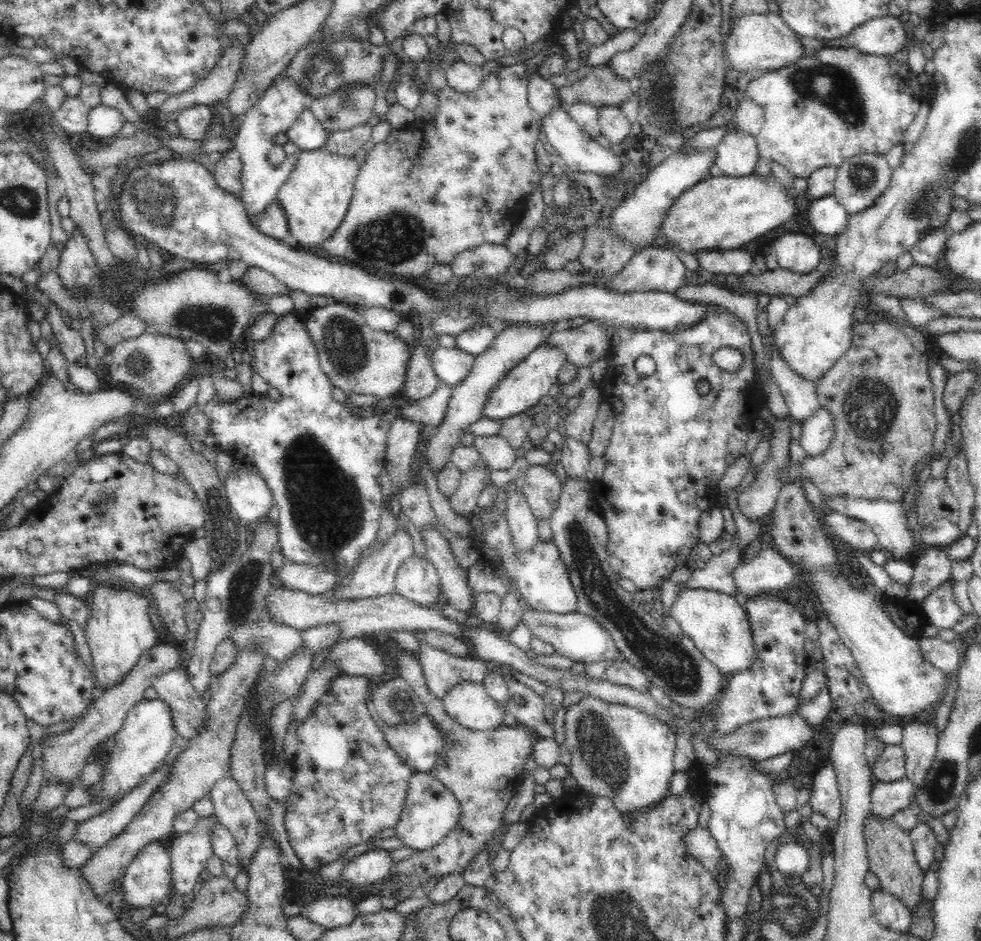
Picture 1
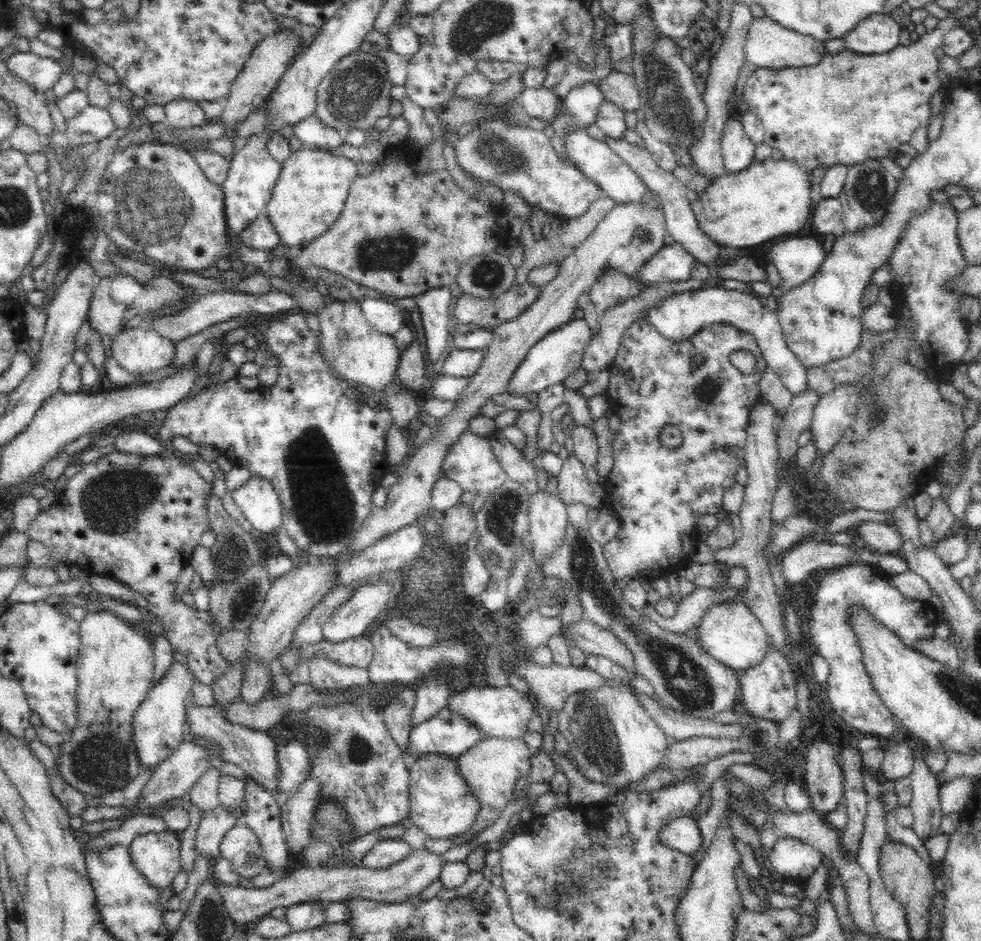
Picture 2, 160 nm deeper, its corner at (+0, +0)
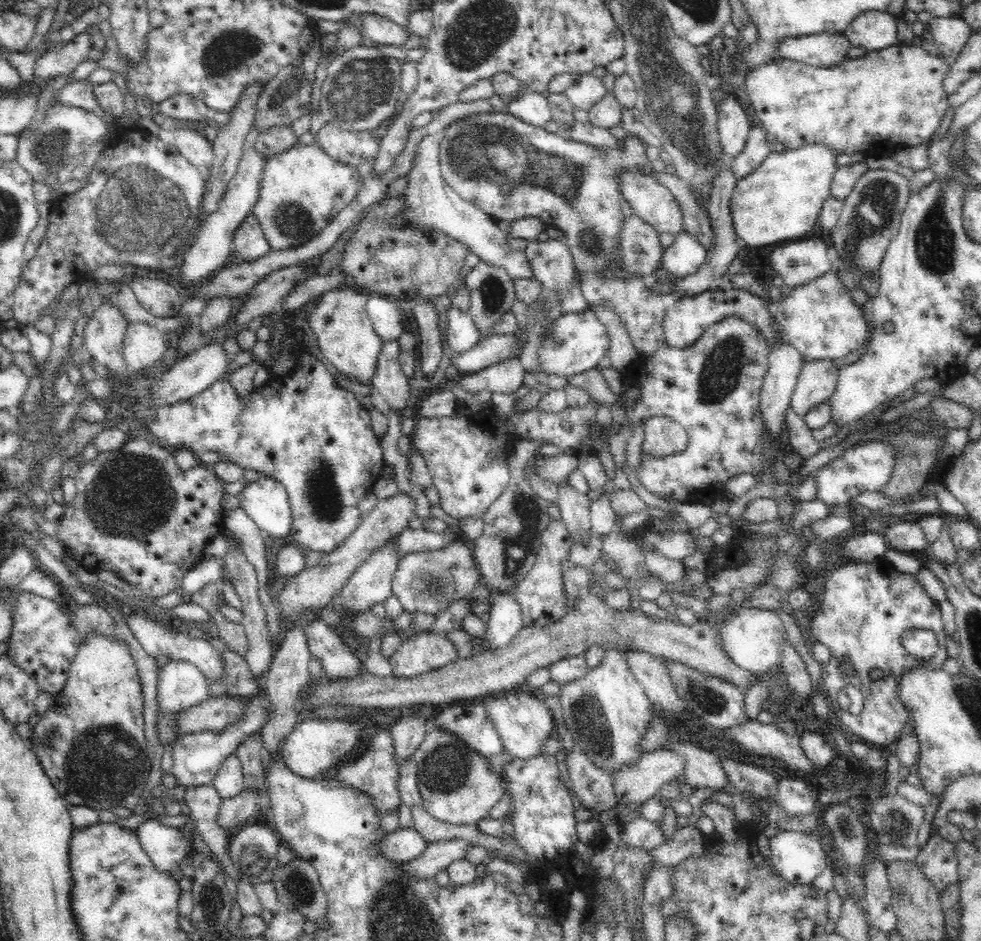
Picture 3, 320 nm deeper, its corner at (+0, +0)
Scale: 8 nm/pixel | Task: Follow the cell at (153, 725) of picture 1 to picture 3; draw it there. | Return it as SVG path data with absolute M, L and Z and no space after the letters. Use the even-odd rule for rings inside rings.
M179 660L168 661L158 671L158 738L163 746L166 746L174 736L181 736L173 730L173 721L176 714L188 710L191 706L200 704L211 697L209 680L202 674L202 671L192 663Z

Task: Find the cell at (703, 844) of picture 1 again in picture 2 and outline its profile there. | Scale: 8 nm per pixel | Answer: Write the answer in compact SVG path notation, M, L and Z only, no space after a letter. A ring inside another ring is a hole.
M689 815L678 816L668 822L666 826L662 826L658 830L656 836L660 843L689 855L696 852L702 842L700 829L698 829L694 818Z

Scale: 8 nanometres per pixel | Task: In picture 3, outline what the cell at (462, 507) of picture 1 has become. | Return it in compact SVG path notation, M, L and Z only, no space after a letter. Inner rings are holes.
M459 534L456 537L458 537L457 541L447 544L444 548L431 551L410 552L410 554L404 554L404 556L400 557L397 564L396 576L391 585L391 594L398 598L404 611L422 611L426 613L432 611L434 614L444 612L452 602L470 596L476 584L481 581L479 568L475 565L470 548L467 548L466 544L462 543Z

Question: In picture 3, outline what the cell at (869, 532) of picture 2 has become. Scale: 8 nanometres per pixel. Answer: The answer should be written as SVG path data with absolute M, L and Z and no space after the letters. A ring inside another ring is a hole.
M891 520L887 521L886 530L881 526L881 532L887 540L887 546L899 550L903 553L921 554L929 545L926 542L926 535L918 522L898 522L894 524Z

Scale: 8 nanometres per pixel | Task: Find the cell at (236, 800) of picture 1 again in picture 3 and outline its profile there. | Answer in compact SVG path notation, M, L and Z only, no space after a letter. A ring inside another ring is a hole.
M235 753L224 758L224 762L220 764L213 778L212 785L223 799L231 799L246 788L241 762Z

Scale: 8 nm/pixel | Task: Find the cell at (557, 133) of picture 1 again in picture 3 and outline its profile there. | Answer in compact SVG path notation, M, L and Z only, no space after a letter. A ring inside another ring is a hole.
M624 171L619 189L621 196L632 205L633 214L654 227L658 234L676 236L684 232L683 215L676 197L654 180L654 176Z

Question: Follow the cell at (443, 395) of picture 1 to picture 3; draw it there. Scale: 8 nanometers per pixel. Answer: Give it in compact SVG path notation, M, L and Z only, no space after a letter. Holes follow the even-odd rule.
M512 357L491 364L478 372L467 373L456 384L462 386L464 390L470 390L470 392L490 390L510 394L522 386L524 373L525 370L520 363L519 357Z

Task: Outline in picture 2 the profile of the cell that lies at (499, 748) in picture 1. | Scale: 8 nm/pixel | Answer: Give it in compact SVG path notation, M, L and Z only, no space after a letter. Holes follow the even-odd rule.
M490 737L482 739L476 746L457 756L460 772L481 804L474 824L467 831L469 836L478 834L494 824L506 803L513 799L512 792L514 792L516 780L520 776L530 774L530 761L528 761L530 756L530 749L522 739Z

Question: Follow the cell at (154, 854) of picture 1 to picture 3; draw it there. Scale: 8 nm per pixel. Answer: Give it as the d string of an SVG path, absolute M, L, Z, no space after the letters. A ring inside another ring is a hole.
M157 818L146 819L134 829L152 864L160 872L172 874L192 852L192 839L184 829L166 826Z

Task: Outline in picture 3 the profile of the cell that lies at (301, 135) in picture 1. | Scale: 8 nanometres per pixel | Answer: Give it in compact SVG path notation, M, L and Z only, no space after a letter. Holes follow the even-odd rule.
M397 114L374 126L372 130L349 131L330 123L324 123L316 135L320 148L334 161L359 168L366 161L374 160L379 153L379 144Z

